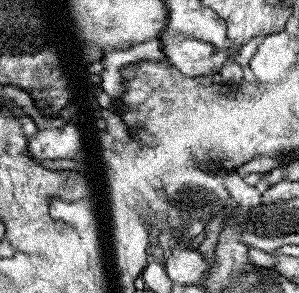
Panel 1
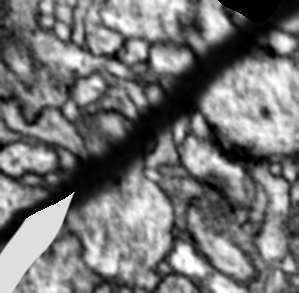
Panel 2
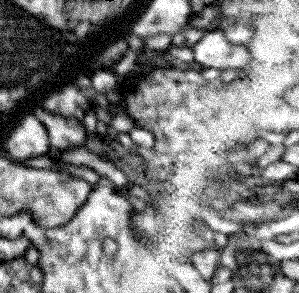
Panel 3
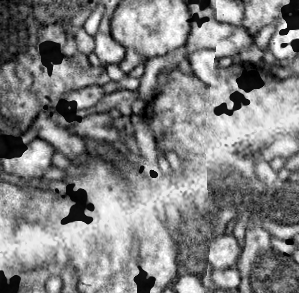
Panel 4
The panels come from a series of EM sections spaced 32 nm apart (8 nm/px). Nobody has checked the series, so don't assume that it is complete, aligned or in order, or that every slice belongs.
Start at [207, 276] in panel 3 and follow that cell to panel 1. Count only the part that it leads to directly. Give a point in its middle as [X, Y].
[183, 266]

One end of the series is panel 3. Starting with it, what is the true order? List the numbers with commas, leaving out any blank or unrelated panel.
3, 4, 1, 2

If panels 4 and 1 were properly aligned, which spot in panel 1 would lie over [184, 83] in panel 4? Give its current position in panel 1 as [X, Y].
[159, 76]

